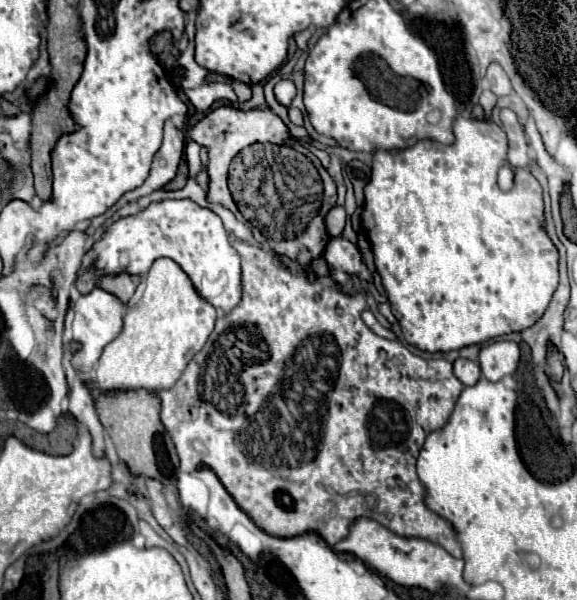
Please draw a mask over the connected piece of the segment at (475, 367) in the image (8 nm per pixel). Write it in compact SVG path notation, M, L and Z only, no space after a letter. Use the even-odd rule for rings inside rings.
M457 359L453 363L453 373L463 385L475 385L481 379L481 367L471 359Z

